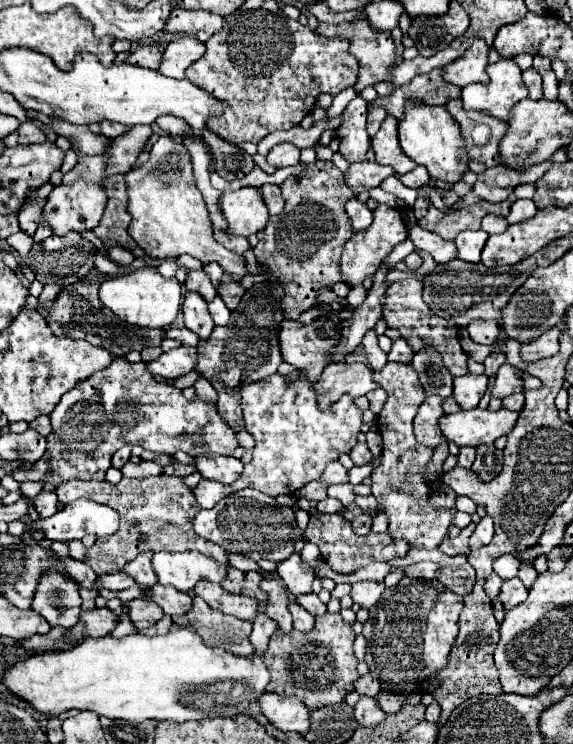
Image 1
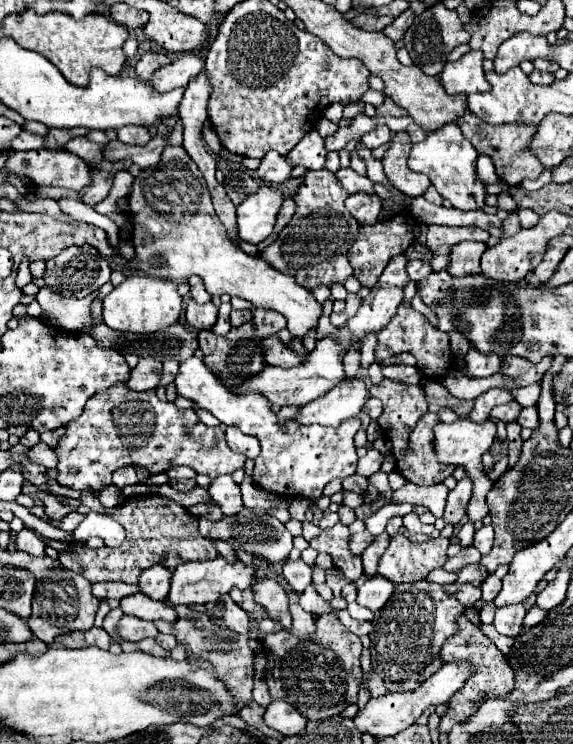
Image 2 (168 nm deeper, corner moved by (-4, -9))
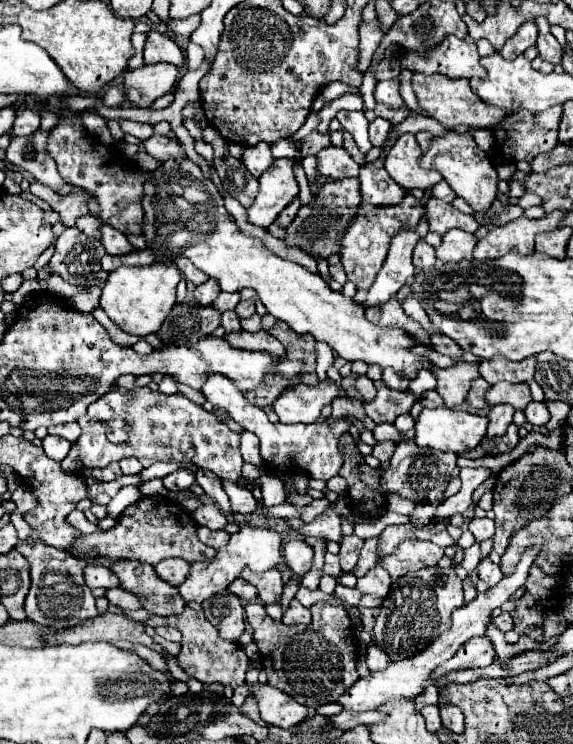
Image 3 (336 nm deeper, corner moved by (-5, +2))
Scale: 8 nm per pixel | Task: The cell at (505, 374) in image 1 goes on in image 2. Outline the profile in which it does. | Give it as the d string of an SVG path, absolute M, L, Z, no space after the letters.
M511 400L511 402L503 404L503 406L493 408L493 410L491 410L491 416L493 416L493 418L499 418L499 420L503 420L503 422L513 422L513 420L519 416L519 412L521 412L521 410L517 410L517 408L519 408L517 400Z

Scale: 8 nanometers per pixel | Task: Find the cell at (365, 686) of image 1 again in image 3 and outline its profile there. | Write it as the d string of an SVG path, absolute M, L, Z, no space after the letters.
M370 645L368 653L366 653L366 663L370 671L382 671L388 665L388 655L378 647L378 645Z

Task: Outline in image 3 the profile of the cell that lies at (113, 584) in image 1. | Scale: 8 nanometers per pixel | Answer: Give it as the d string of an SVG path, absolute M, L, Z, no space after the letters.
M86 565L84 581L86 581L86 585L90 589L96 589L96 587L104 587L104 589L118 587L118 579L114 577L114 573L110 573L110 569L102 567L102 565Z

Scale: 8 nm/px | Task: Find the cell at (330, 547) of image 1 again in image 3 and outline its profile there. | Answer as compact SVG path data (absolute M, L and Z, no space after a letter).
M328 507L324 513L320 513L312 523L304 523L300 529L298 529L300 535L308 537L322 537L322 539L328 539L328 541L336 541L340 543L342 541L342 533L340 533L340 517L336 515L336 511L332 507Z

